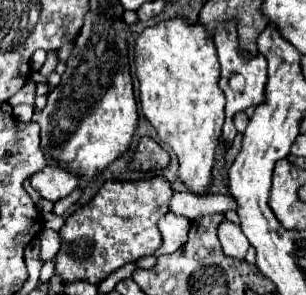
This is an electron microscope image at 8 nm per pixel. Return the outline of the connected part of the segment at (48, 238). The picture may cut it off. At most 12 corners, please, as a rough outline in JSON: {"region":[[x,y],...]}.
{"region":[[44,228],[40,260],[52,260],[60,248],[58,232]]}

